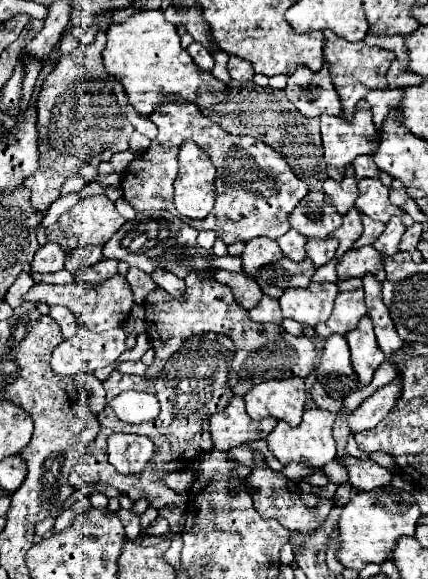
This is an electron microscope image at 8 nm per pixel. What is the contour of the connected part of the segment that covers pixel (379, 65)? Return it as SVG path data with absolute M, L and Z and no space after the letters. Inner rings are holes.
M325 31L325 59L331 63L331 77L333 77L333 83L337 87L337 93L341 97L343 115L347 119L351 119L357 101L365 99L365 95L371 89L385 89L387 87L385 73L395 57L387 59L387 51L381 47L369 47L363 41L351 43L351 41L337 37L331 31Z

